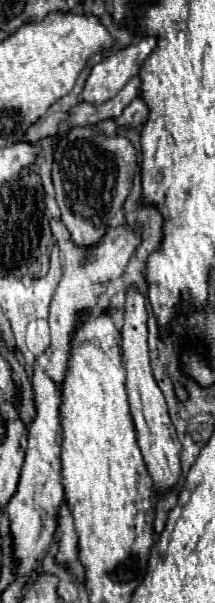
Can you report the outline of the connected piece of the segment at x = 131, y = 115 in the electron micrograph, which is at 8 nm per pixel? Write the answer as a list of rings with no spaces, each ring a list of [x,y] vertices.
[[[135,97],[121,113],[121,117],[117,119],[117,125],[129,125],[129,127],[139,127],[147,121],[149,117],[149,109],[147,103],[143,101],[143,97]]]

